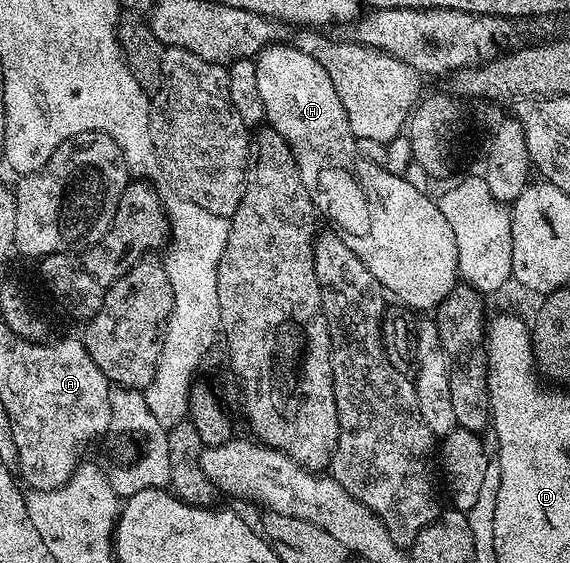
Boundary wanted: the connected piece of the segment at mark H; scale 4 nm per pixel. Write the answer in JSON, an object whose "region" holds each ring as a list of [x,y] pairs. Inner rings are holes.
{"region":[[[273,43],[265,48],[261,54],[257,55],[255,60],[257,71],[258,90],[260,92],[261,100],[264,105],[264,120],[276,129],[281,137],[285,138],[289,145],[295,162],[297,163],[298,173],[301,174],[301,181],[305,184],[305,189],[309,192],[309,197],[316,205],[318,210],[325,211],[326,215],[336,224],[333,224],[343,236],[343,240],[353,253],[357,254],[359,260],[365,265],[367,269],[376,277],[379,284],[384,290],[391,294],[393,293],[404,306],[415,309],[434,310],[439,306],[439,303],[448,296],[448,293],[457,285],[459,279],[459,254],[457,253],[457,242],[455,240],[454,232],[440,211],[438,202],[430,194],[417,189],[412,186],[407,180],[406,176],[393,174],[386,167],[375,165],[375,163],[368,161],[357,151],[357,138],[352,133],[352,127],[349,125],[348,114],[345,113],[345,107],[341,103],[341,99],[337,94],[337,89],[333,86],[333,81],[329,78],[329,73],[326,72],[325,67],[321,65],[316,58],[309,57],[307,53],[294,47],[289,43]]]}

